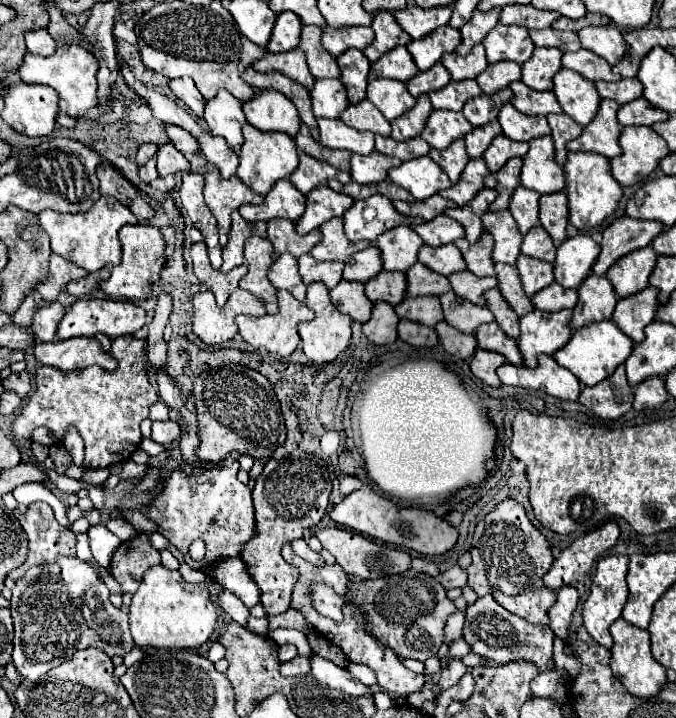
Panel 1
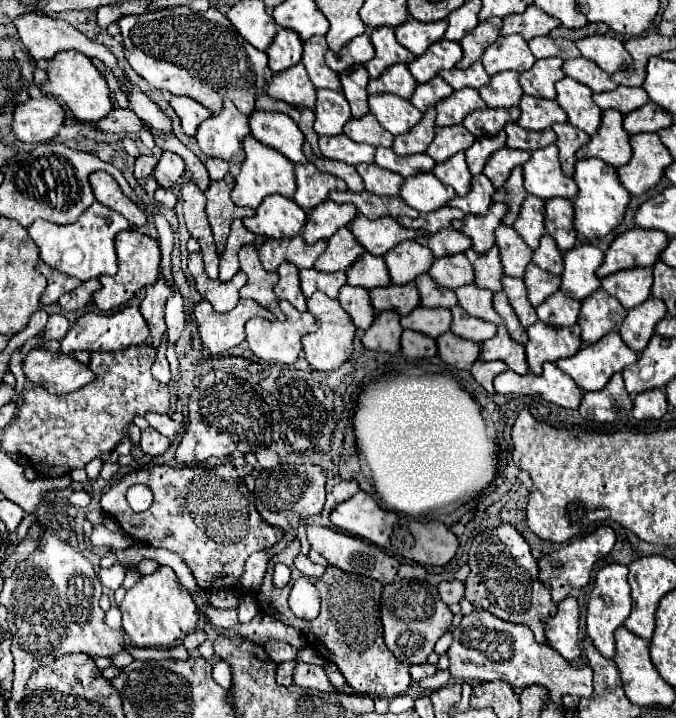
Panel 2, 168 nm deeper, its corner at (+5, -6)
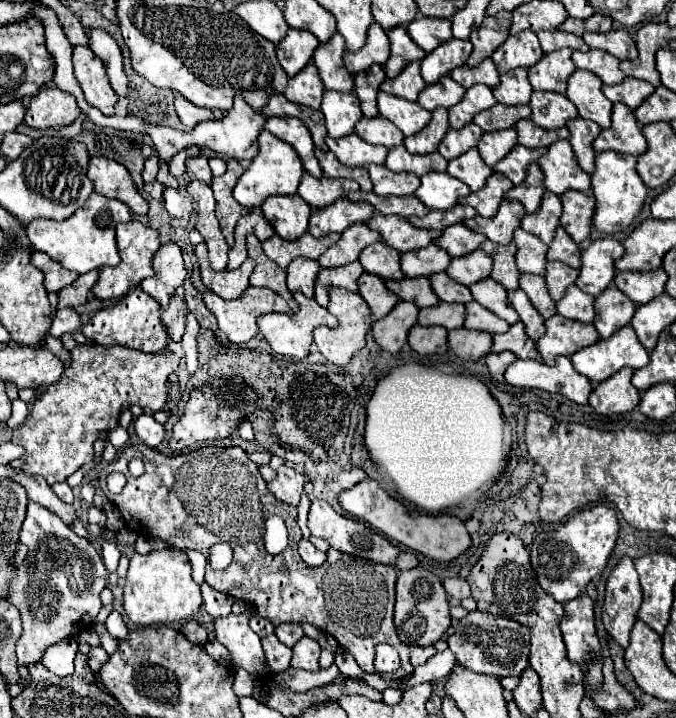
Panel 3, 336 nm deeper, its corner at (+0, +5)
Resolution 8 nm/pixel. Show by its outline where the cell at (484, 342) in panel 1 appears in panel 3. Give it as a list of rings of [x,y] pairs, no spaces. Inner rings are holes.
[[[515,322],[509,326],[507,332],[493,336],[493,352],[503,352],[503,350],[513,352],[521,360],[527,360],[527,358],[539,360],[539,352],[533,340],[529,340],[529,336],[525,334],[525,328],[521,322]]]

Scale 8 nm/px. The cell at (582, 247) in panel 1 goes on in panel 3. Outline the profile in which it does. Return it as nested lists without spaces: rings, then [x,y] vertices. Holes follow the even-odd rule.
[[[613,238],[593,240],[585,250],[581,250],[581,268],[575,284],[591,294],[597,296],[613,282],[615,276],[615,260],[623,256],[623,244]]]

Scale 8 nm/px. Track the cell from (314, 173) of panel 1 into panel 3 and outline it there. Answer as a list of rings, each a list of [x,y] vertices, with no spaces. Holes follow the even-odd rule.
[[[309,172],[303,174],[301,184],[297,194],[311,206],[315,208],[323,208],[327,204],[333,204],[337,198],[345,198],[347,192],[351,190],[359,190],[359,184],[353,180],[345,180],[345,178],[313,178]]]

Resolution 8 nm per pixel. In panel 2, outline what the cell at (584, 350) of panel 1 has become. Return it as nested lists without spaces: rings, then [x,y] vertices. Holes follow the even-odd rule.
[[[612,331],[598,343],[582,347],[576,355],[560,359],[556,365],[568,373],[582,391],[600,391],[614,373],[636,363],[638,355]]]

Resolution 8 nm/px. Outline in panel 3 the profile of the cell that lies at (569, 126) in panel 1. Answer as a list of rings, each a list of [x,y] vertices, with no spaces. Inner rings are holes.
[[[573,118],[565,124],[571,132],[571,146],[573,146],[573,152],[575,152],[575,158],[577,158],[577,164],[587,172],[591,174],[593,172],[593,160],[595,160],[595,152],[591,148],[591,142],[599,136],[601,128],[591,122],[591,120],[585,120],[585,118]]]

